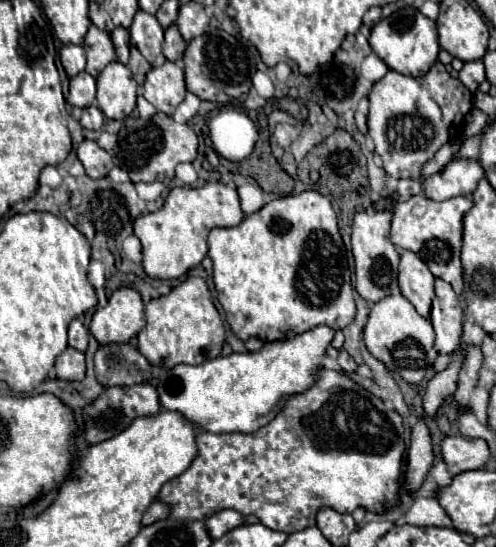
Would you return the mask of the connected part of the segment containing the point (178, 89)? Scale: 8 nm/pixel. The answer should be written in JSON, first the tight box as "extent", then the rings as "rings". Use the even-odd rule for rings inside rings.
{"extent":[143,61,187,115],"rings":[[[165,61],[161,67],[153,67],[147,73],[147,79],[143,85],[143,97],[157,111],[173,115],[177,105],[183,101],[185,93],[187,89],[185,89],[183,69],[177,63]]]}

